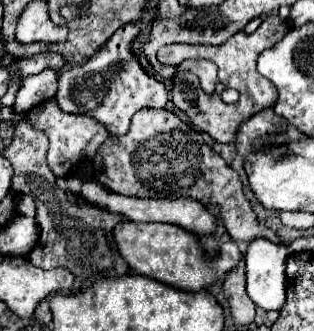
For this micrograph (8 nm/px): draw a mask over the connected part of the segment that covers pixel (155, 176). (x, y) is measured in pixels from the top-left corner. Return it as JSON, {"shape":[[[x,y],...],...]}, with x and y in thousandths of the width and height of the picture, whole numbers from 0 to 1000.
{"shape":[[[443,332],[424,350],[411,405],[392,417],[347,411],[296,477],[303,544],[341,574],[430,598],[621,598],[653,622],[697,634],[697,659],[742,725],[806,731],[844,719],[895,737],[889,713],[825,683],[799,616],[774,592],[755,520],[717,495],[717,483],[678,459],[596,369],[532,332]]]}

